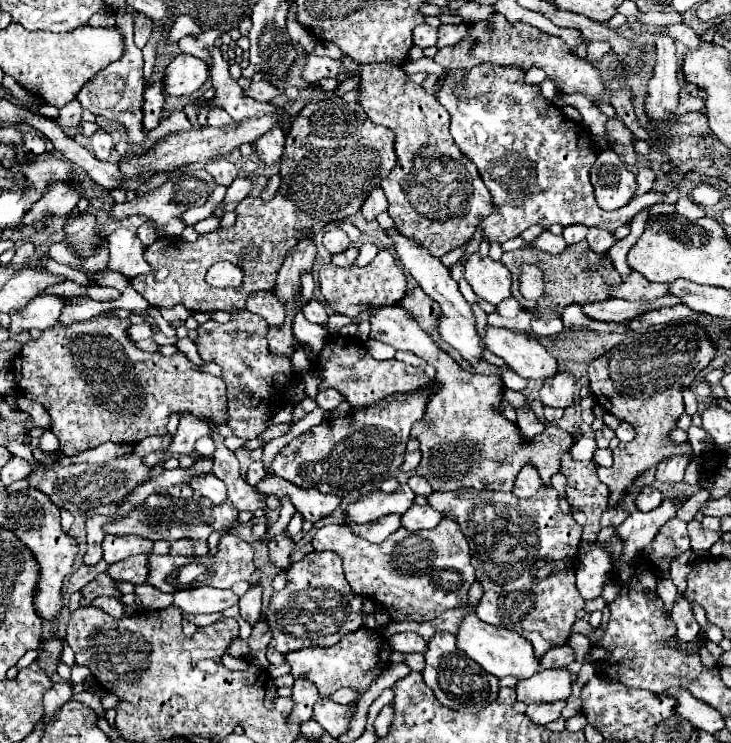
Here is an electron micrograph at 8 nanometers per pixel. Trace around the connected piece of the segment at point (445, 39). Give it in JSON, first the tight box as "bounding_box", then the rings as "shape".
{"bounding_box":[436,22,468,48],"shape":[[[460,22],[460,24],[442,24],[438,28],[438,42],[436,46],[438,48],[444,48],[444,46],[454,46],[458,42],[462,42],[466,36],[468,36],[468,24],[466,22]]]}

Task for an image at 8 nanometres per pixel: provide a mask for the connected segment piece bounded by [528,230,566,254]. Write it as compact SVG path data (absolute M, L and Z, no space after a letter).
M546 230L542 236L538 236L538 240L530 242L528 246L536 246L536 248L546 250L550 254L560 254L566 248L566 242L562 236L554 236L550 230Z

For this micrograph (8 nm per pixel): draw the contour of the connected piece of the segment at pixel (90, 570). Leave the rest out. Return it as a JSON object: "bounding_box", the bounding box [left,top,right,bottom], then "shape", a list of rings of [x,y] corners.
{"bounding_box":[68,560,108,594],"shape":[[[100,560],[96,566],[86,566],[86,564],[82,564],[76,572],[72,572],[70,582],[68,582],[68,592],[72,594],[72,592],[82,590],[82,588],[84,588],[88,582],[92,582],[98,574],[106,572],[106,568],[108,568],[108,564],[106,564],[104,560]]]}

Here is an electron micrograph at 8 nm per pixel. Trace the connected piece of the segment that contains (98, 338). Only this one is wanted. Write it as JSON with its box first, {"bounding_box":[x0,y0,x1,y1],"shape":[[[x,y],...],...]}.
{"bounding_box":[12,312,228,456],"shape":[[[102,312],[88,322],[76,322],[72,326],[56,324],[52,328],[46,328],[38,340],[30,340],[28,344],[24,344],[14,360],[12,372],[16,388],[26,398],[40,402],[48,410],[52,418],[50,430],[60,440],[60,450],[64,456],[74,456],[104,442],[136,444],[154,434],[164,436],[170,414],[188,412],[192,416],[204,418],[212,426],[224,424],[228,420],[224,380],[200,372],[180,350],[172,356],[138,350],[126,334],[128,326],[128,318],[116,318],[108,312]]]}

